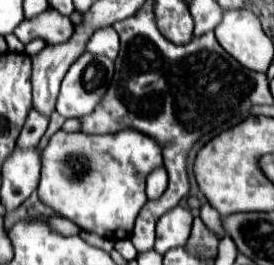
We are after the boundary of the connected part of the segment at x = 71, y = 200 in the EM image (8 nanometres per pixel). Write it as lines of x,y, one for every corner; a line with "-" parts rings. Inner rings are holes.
58,130
42,152
40,200
56,214
72,220
86,232
96,232
110,240
132,236
134,220
146,204
146,176
162,164
158,144
140,132
86,134

